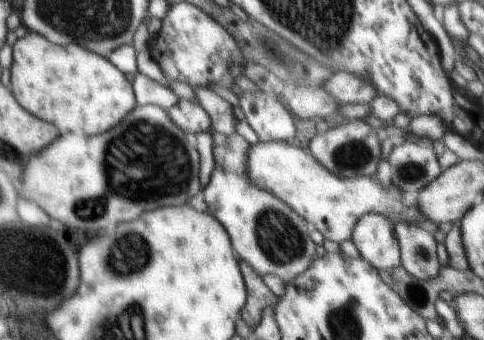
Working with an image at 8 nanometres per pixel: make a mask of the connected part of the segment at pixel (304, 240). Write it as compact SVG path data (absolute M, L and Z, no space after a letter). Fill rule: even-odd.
M237 132L232 136L226 136L222 133L212 133L212 136L215 168L209 184L203 188L204 200L208 204L208 212L215 216L216 220L219 220L220 224L226 229L236 256L246 260L256 274L261 277L265 274L276 274L286 283L292 282L298 274L304 272L311 265L316 257L316 244L310 239L311 227L299 214L294 212L292 207L276 198L271 192L248 182L248 176L246 176L247 152L251 144L244 137Z

